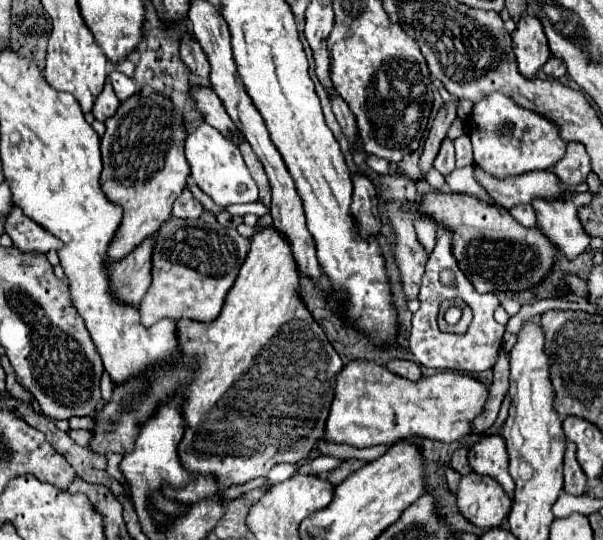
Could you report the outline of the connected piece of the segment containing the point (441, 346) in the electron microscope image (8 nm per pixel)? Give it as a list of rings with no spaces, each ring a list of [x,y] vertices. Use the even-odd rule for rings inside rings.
[[[443,229],[437,233],[437,245],[433,249],[433,253],[429,255],[429,261],[425,265],[425,275],[423,275],[423,283],[421,283],[421,293],[419,293],[419,311],[413,315],[413,329],[411,329],[411,337],[409,337],[409,349],[415,355],[417,363],[431,367],[431,369],[451,369],[451,371],[485,371],[491,369],[497,361],[497,351],[501,347],[501,339],[505,333],[505,327],[499,325],[493,319],[493,311],[499,305],[499,299],[493,293],[477,293],[471,285],[471,281],[463,275],[463,271],[457,267],[457,261],[451,253],[451,231]],[[443,269],[451,269],[455,273],[455,285],[447,287],[441,283],[441,271]],[[451,299],[463,299],[471,311],[473,311],[473,321],[467,329],[465,335],[451,335],[451,333],[441,333],[437,327],[437,313],[439,313],[439,305],[443,301],[451,301]]]

